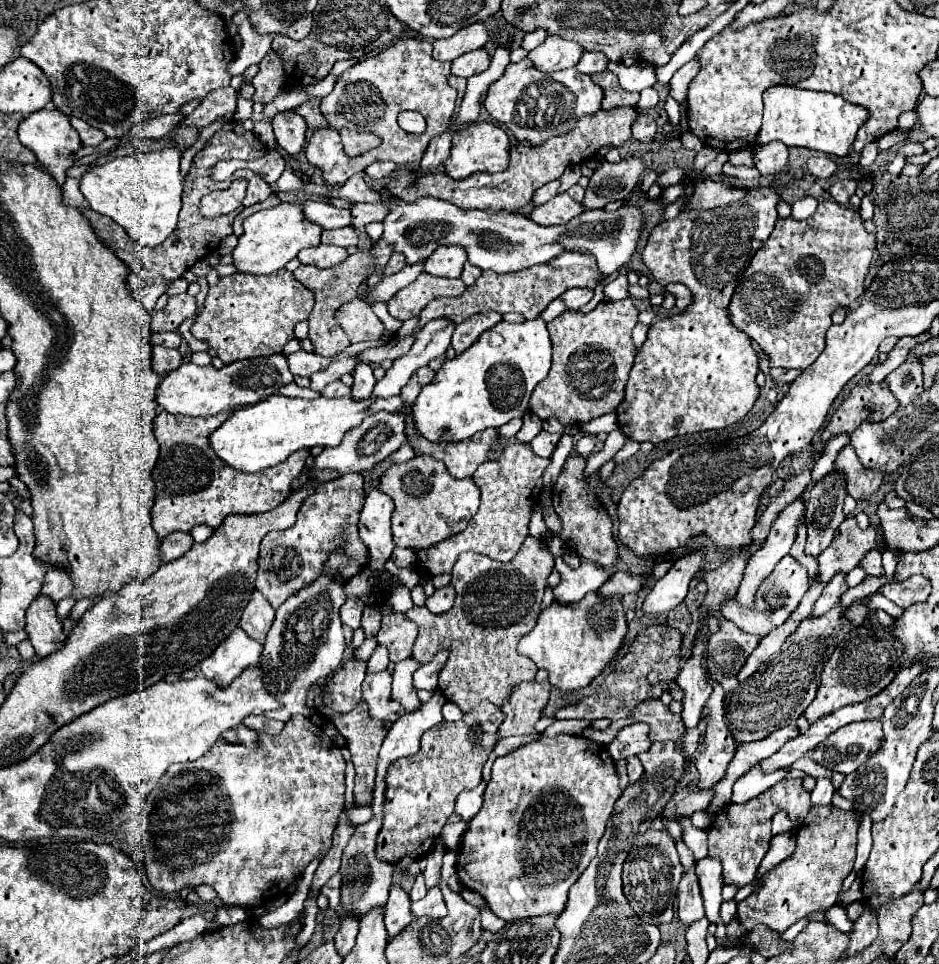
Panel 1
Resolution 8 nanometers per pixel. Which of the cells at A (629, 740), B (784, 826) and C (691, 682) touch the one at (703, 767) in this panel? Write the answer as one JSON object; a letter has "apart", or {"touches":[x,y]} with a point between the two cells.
{"A":"apart","B":"apart","C":{"touches":[708,697]}}

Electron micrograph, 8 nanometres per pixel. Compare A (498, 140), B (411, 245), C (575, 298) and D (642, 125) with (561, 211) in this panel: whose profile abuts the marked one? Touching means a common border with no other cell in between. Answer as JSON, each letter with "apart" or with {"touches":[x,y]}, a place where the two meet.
{"A":"apart","B":{"touches":[555,224]},"C":"apart","D":"apart"}

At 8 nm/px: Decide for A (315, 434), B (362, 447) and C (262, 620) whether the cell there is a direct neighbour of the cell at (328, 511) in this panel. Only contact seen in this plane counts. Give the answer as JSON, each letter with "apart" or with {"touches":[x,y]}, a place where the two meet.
{"A":"apart","B":{"touches":[350,472]},"C":{"touches":[266,598]}}

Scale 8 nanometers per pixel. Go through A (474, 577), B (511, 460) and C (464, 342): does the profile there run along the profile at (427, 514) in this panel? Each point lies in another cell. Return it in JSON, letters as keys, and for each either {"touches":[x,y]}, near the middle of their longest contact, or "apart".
{"A":"apart","B":{"touches":[466,525]},"C":"apart"}

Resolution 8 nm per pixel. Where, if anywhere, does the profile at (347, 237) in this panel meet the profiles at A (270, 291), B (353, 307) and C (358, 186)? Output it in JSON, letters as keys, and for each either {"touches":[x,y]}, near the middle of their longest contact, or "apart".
{"A":"apart","B":"apart","C":"apart"}

